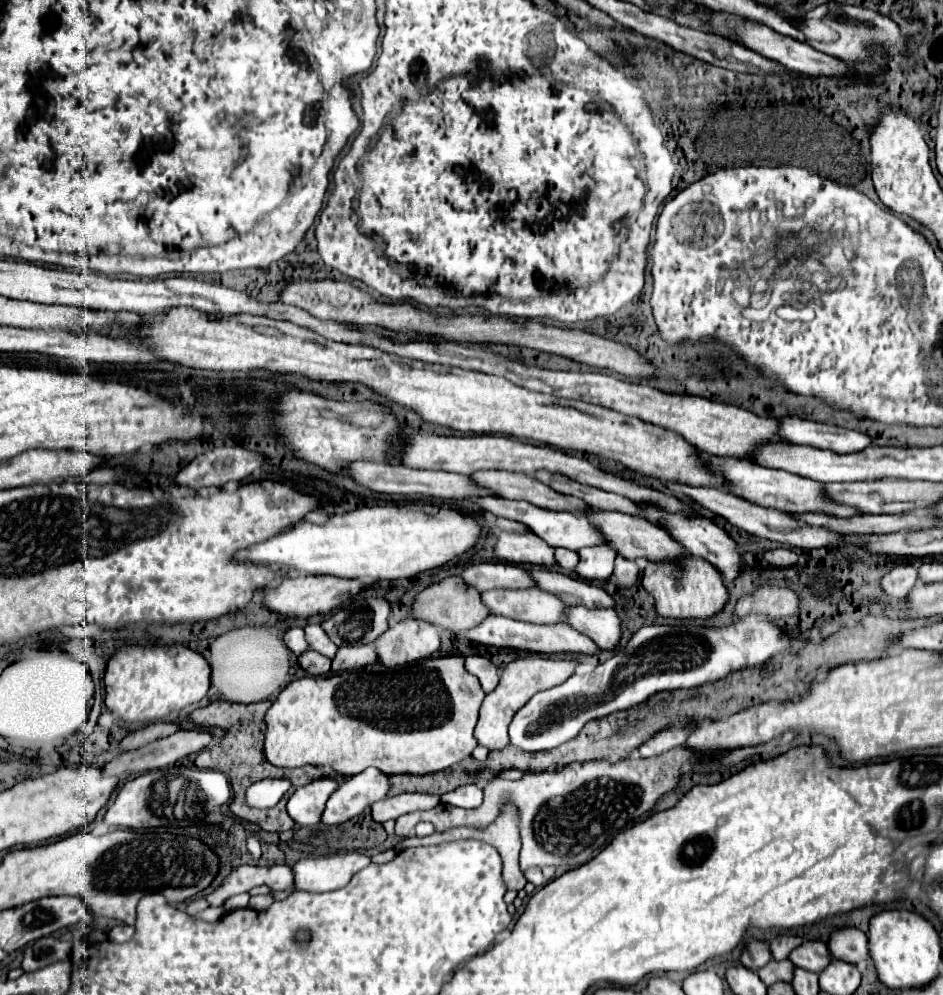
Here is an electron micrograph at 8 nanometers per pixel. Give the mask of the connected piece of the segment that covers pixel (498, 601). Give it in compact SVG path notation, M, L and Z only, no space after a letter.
M538 588L522 590L486 590L480 594L482 604L490 614L508 616L512 620L534 622L534 624L552 624L564 622L566 604L552 594L544 594Z

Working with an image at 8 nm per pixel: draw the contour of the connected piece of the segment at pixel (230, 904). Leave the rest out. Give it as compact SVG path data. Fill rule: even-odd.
M236 894L236 896L228 898L228 902L224 902L224 910L230 912L230 910L246 908L246 902L248 902L248 896L246 896L246 894Z

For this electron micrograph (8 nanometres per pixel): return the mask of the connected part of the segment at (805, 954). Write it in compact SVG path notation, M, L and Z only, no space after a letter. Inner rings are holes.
M812 940L812 942L804 942L802 946L798 946L796 950L792 950L792 954L788 956L798 968L810 970L810 972L822 972L824 966L828 966L832 962L832 954L828 950L828 946L820 940Z

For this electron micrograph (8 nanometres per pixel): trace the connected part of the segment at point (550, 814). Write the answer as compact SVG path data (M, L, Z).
M674 748L656 758L626 758L616 764L606 760L574 762L560 772L526 774L522 780L496 778L484 784L484 802L478 808L464 810L450 804L440 804L432 810L410 812L396 820L396 834L406 838L418 822L426 820L444 832L454 826L482 826L494 822L506 804L516 806L520 812L520 868L544 866L570 866L578 868L602 852L612 838L616 838L630 820L648 812L656 800L672 790L680 780L680 766L690 762L684 750Z

